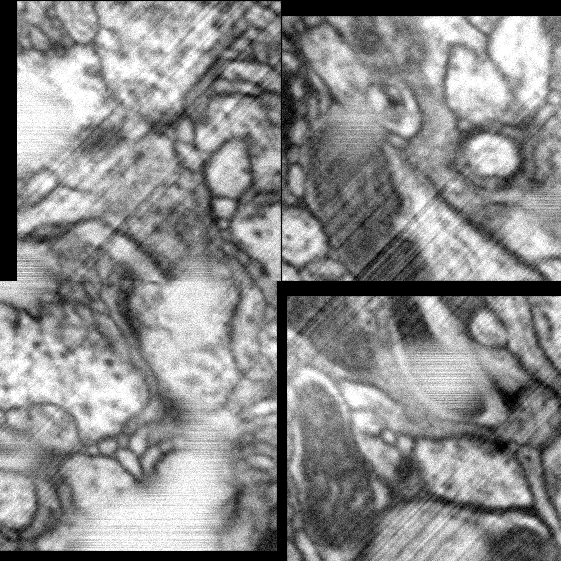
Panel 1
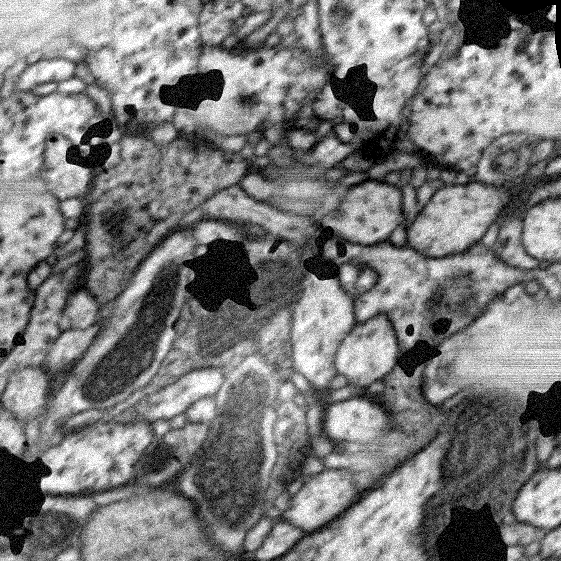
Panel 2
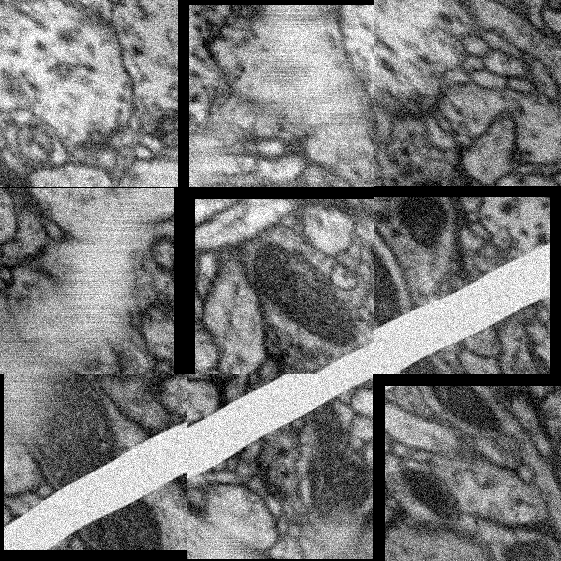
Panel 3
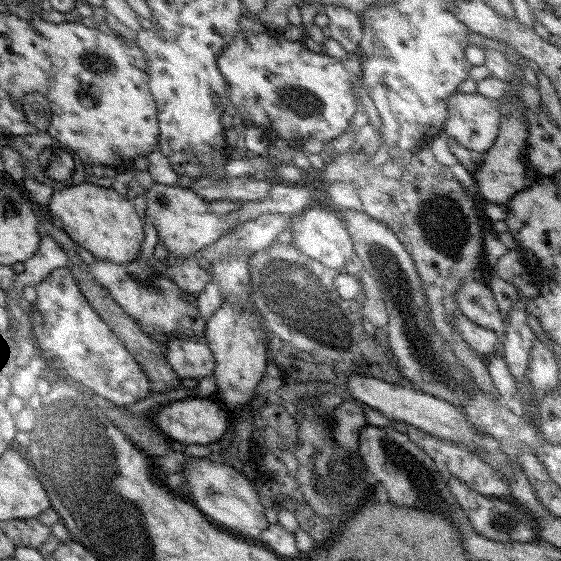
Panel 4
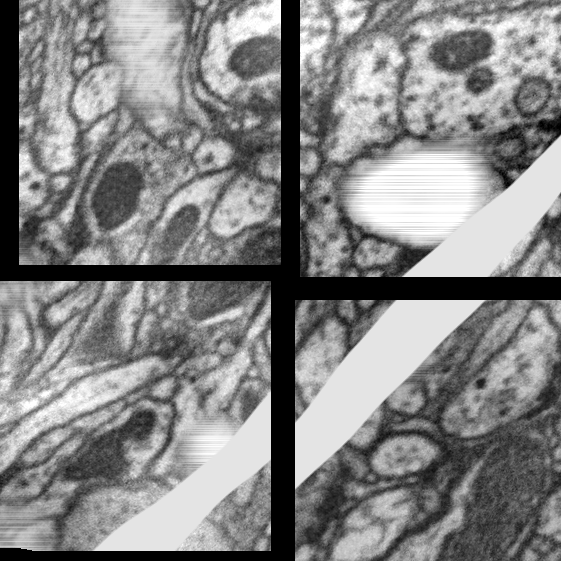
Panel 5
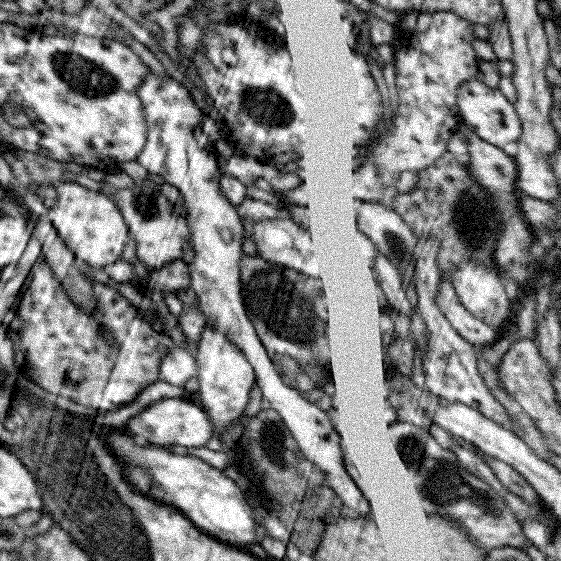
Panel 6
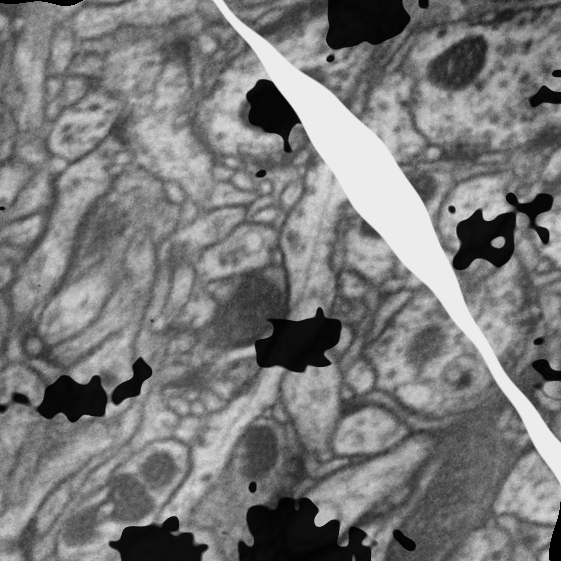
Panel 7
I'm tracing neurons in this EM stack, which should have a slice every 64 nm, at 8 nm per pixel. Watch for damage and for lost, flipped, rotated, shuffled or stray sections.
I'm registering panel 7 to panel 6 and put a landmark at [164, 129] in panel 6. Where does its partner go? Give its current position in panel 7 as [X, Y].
[399, 112]

